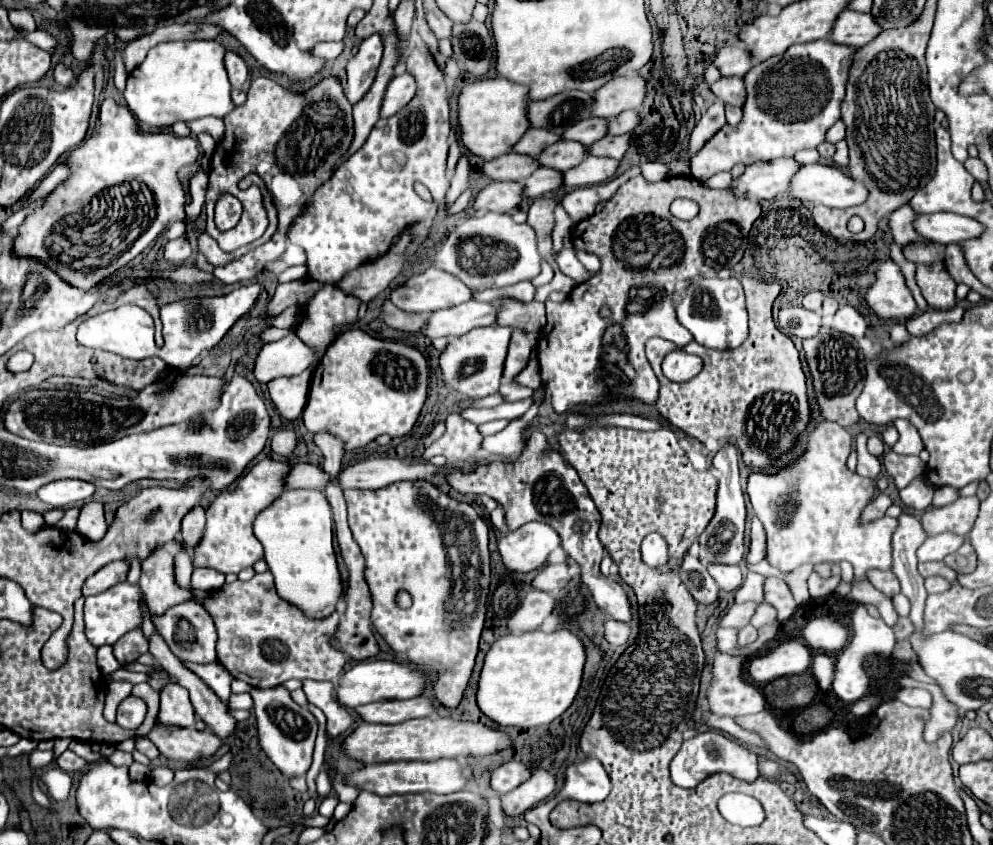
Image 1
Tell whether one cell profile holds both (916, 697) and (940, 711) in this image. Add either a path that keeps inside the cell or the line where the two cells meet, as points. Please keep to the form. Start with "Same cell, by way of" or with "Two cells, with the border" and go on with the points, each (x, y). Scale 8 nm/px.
Two cells, with the border (900, 689), (921, 688), (928, 690), (928, 692), (932, 694), (932, 704), (931, 707), (928, 709)

